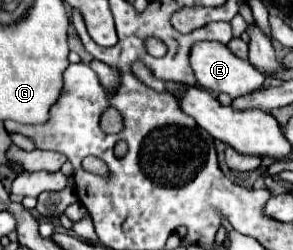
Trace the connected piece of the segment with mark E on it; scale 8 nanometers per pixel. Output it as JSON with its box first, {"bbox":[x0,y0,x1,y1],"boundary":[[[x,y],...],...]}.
{"bbox":[190,41,264,99],"boundary":[[[196,41],[190,49],[190,67],[200,87],[214,93],[228,93],[234,99],[262,87],[264,83],[264,75],[252,67],[250,61],[236,57],[224,43],[218,41]]]}

